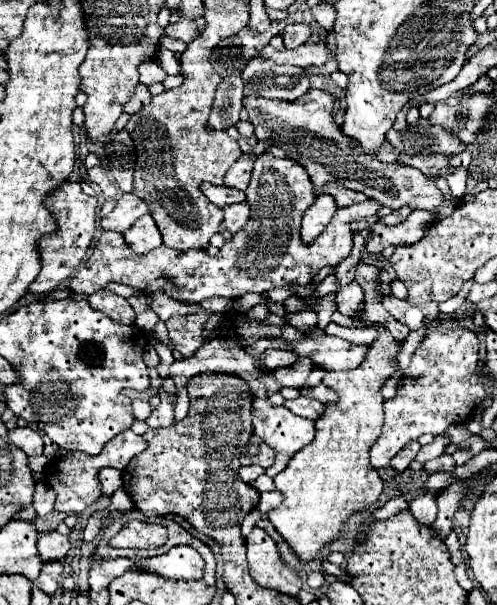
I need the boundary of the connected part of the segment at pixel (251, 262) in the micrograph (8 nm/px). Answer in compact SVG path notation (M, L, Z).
M270 152L256 158L246 198L252 206L252 218L248 220L244 230L236 232L220 248L220 258L212 258L204 250L188 250L188 254L180 254L166 246L160 246L146 254L136 254L126 246L122 234L102 232L90 258L70 278L68 288L76 294L94 294L98 290L104 290L110 282L120 282L144 294L164 290L174 300L194 304L212 296L238 298L248 292L262 294L272 288L286 288L290 282L304 286L312 282L320 268L336 266L350 254L350 222L356 218L374 216L382 208L380 202L370 198L368 202L360 202L350 208L339 208L326 232L322 232L312 246L304 246L300 242L300 218L304 210L314 202L312 182L308 178L308 172L298 162L276 158Z

